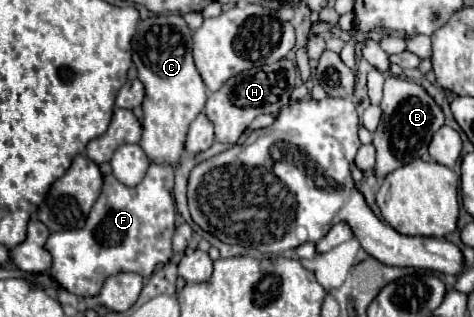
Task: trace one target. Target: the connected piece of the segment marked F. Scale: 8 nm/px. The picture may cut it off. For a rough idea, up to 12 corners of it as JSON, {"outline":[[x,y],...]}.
{"outline":[[173,167],[103,177],[83,229],[45,241],[47,271],[93,297],[173,257]]}

